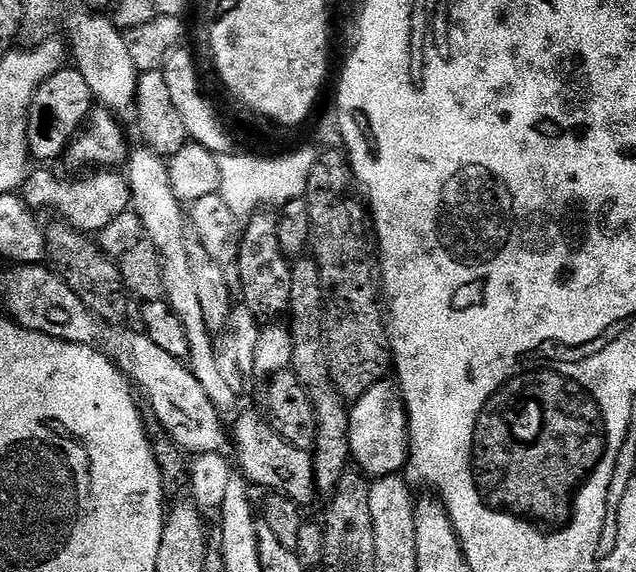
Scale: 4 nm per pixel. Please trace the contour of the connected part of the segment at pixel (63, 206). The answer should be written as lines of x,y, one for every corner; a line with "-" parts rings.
104,168
99,172
88,172
85,178
55,178
48,174
36,186
35,177
29,176
22,187
22,197
33,212
39,211
39,206
53,210
63,221
82,234
95,236
99,234
110,220
122,216
132,206
132,189
123,173
112,168

